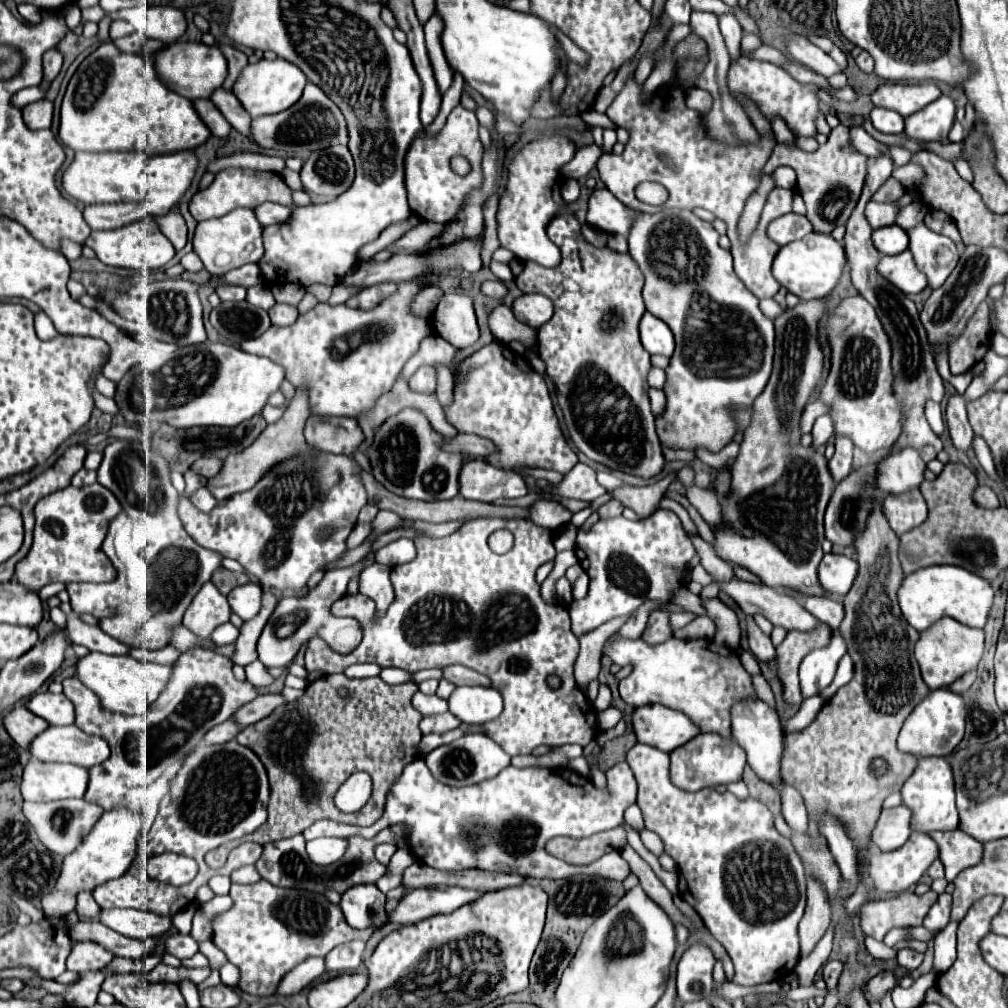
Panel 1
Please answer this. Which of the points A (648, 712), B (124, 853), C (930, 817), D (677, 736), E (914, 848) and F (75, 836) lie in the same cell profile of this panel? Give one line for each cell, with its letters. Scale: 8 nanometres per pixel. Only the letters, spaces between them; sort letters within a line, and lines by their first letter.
A D
B
C
E
F

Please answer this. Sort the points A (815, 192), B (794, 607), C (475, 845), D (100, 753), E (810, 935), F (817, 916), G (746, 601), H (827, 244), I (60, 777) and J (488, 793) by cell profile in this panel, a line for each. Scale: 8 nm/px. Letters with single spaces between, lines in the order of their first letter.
A
B G
C J
D
E F
H
I

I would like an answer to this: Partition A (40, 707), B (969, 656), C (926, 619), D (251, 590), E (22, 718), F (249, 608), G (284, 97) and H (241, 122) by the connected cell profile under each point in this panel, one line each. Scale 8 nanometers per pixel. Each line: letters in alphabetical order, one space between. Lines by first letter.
A
B
C
D F
E
G
H

